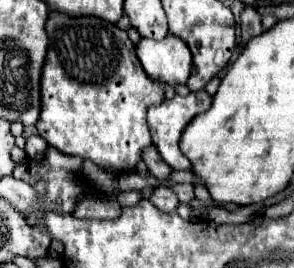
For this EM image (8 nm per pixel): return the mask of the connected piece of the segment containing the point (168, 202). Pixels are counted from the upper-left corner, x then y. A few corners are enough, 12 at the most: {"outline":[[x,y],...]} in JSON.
{"outline":[[167,186],[149,198],[161,212],[175,212],[179,200]]}

